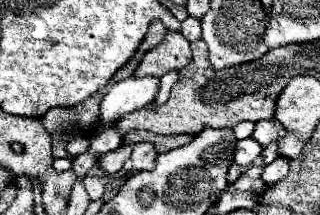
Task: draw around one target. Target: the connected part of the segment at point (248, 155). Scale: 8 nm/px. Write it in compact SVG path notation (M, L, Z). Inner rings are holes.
M242 139L234 145L234 157L232 157L232 163L236 165L244 165L244 167L250 167L252 161L262 153L262 145L252 141L250 139Z

